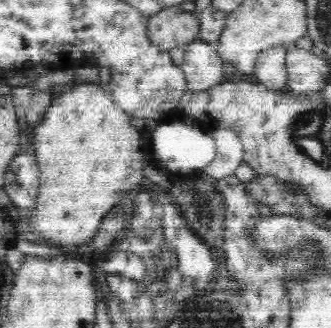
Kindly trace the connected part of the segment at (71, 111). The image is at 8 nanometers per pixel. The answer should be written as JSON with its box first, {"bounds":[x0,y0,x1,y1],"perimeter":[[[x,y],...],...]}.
{"bounds":[31,84,145,246],"perimeter":[[[76,84],[73,89],[66,88],[58,95],[54,95],[50,107],[47,109],[47,114],[44,114],[44,118],[39,121],[32,128],[35,138],[36,149],[36,162],[39,162],[40,169],[40,186],[38,187],[37,208],[33,210],[33,220],[31,220],[31,226],[33,230],[37,230],[39,234],[43,234],[43,238],[49,242],[49,244],[55,244],[55,246],[74,246],[75,244],[81,244],[81,242],[91,241],[95,236],[97,229],[100,229],[102,221],[105,219],[107,212],[114,209],[121,203],[121,200],[127,196],[127,193],[137,188],[138,184],[141,184],[143,180],[143,167],[145,162],[145,150],[143,150],[143,142],[141,142],[141,132],[135,126],[131,125],[132,116],[126,113],[123,109],[120,109],[115,105],[113,101],[113,93],[110,92],[108,86],[103,85],[86,85]]]}

